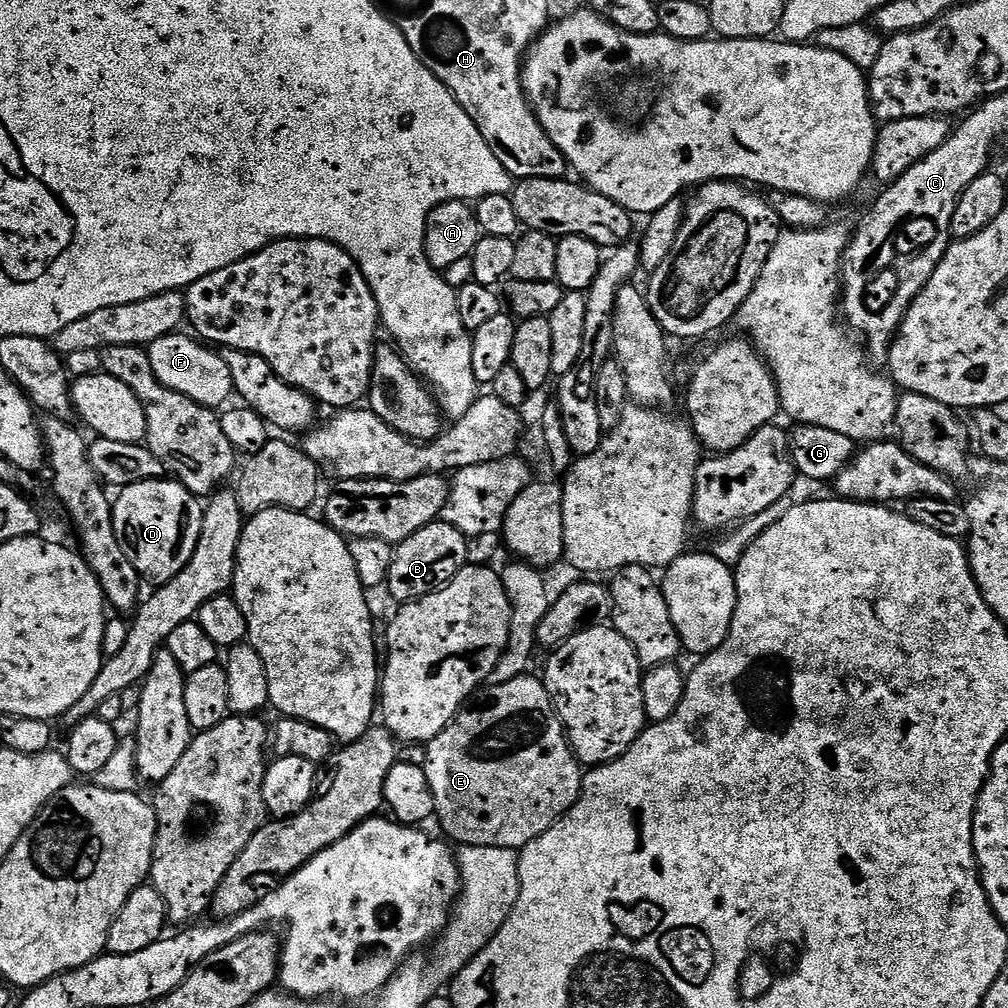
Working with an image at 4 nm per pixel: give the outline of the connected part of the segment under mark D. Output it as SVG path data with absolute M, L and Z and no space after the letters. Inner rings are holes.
M172 478L159 480L143 480L131 484L129 488L119 489L112 506L114 518L114 534L118 534L118 546L122 546L126 558L138 570L138 574L145 581L156 580L157 585L167 584L190 562L194 554L194 546L198 546L198 534L202 534L202 518L204 504L192 493L187 492L182 485Z

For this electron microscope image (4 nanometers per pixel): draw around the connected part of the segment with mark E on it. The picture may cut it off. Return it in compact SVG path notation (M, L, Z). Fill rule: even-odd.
M532 674L477 691L442 734L428 741L426 747L428 757L423 770L426 778L430 778L430 790L434 790L436 816L448 831L447 839L457 840L460 846L525 848L531 840L550 830L556 820L561 820L580 797L582 765L572 753L564 723L556 714L543 679L535 680Z

